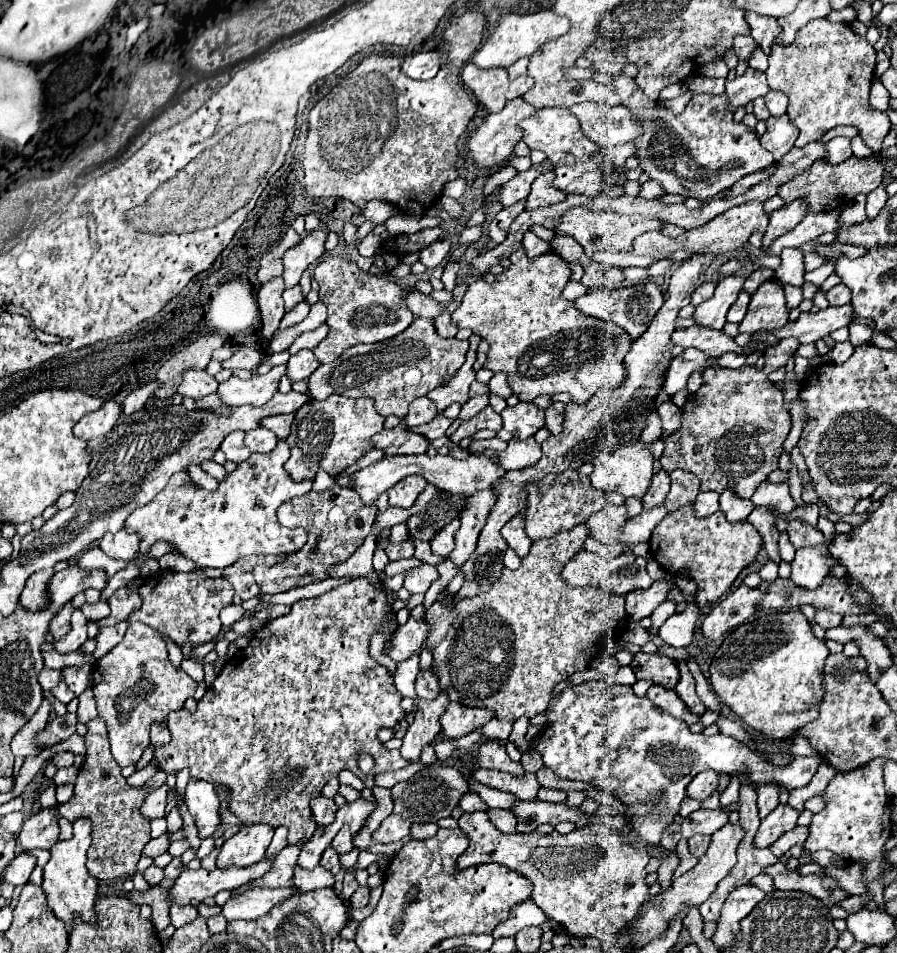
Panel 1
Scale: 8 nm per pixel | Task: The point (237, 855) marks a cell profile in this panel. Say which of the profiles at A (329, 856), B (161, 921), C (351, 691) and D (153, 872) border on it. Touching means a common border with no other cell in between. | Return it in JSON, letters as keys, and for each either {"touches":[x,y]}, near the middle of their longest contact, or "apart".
{"A":"apart","B":"apart","C":{"touches":[260,823]},"D":"apart"}

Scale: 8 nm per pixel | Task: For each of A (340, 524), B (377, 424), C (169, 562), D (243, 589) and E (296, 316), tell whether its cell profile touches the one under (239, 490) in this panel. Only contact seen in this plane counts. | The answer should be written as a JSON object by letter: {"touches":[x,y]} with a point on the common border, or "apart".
{"A":{"touches":[293,527]},"B":{"touches":[285,468]},"C":{"touches":[189,558]},"D":{"touches":[256,554]},"E":"apart"}

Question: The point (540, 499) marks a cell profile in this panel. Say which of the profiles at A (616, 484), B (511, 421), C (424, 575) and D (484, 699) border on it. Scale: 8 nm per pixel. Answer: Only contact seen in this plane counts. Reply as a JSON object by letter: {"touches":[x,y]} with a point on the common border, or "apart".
{"A":{"touches":[593,485]},"B":"apart","C":"apart","D":{"touches":[558,534]}}

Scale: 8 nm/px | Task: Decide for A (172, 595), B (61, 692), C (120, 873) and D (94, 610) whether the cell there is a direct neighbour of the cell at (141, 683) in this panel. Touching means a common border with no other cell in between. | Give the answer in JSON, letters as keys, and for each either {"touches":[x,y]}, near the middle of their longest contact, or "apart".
{"A":{"touches":[148,625]},"B":"apart","C":{"touches":[108,741]},"D":"apart"}

